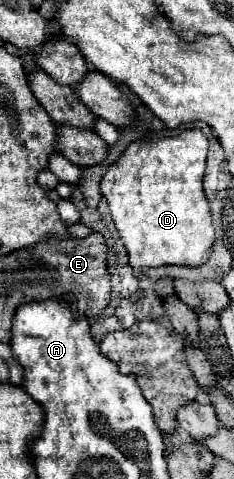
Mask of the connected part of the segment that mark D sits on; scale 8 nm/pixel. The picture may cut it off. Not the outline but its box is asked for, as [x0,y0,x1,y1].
[101,129,215,271]

